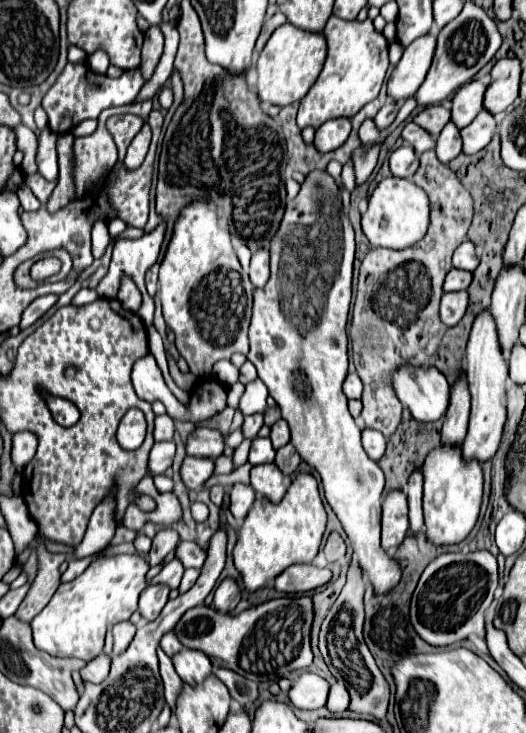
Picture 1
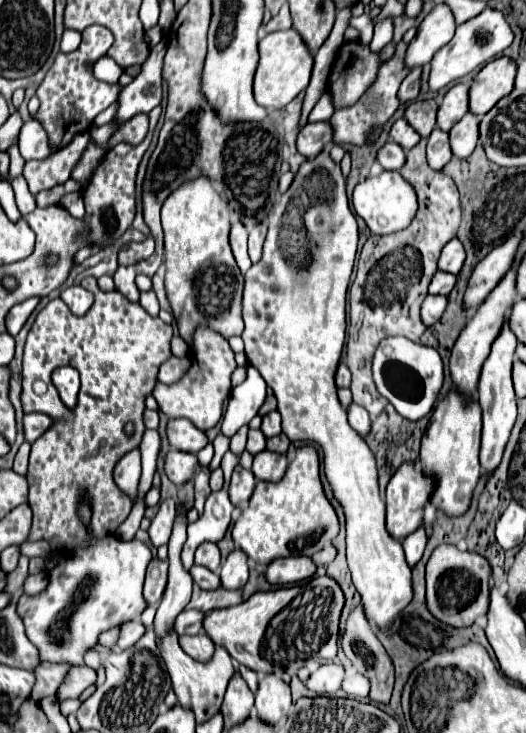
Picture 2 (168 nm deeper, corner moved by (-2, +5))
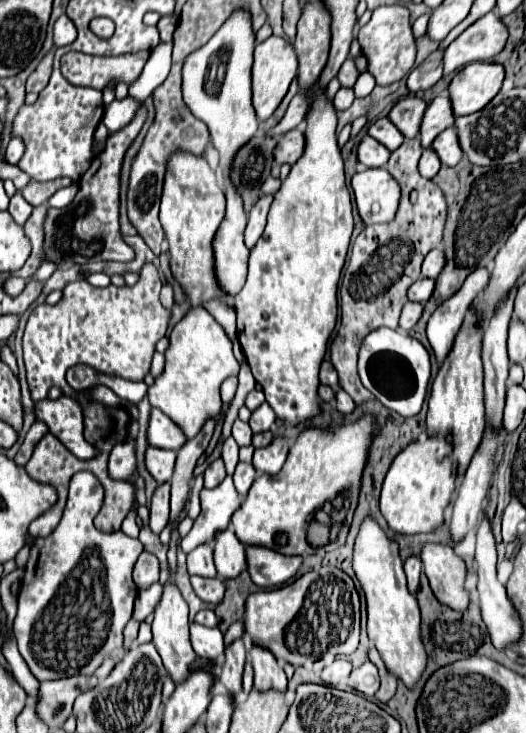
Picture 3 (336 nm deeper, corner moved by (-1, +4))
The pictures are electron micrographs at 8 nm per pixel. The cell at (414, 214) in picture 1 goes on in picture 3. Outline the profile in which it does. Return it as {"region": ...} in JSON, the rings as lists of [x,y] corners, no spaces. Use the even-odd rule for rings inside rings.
{"region":[[[365,169],[351,181],[357,211],[365,225],[389,223],[397,215],[401,187],[385,169]]]}

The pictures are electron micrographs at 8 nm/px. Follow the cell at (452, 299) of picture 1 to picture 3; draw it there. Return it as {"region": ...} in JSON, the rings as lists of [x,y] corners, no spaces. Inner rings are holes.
{"region":[[[409,301],[409,303],[403,307],[403,315],[401,315],[401,321],[399,321],[401,331],[413,329],[413,325],[421,319],[421,315],[423,315],[423,303],[413,303],[413,301]]]}

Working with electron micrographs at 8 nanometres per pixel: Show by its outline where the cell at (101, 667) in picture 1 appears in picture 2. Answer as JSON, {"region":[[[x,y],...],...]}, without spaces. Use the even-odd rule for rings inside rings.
{"region":[[[72,666],[64,678],[64,682],[60,684],[60,688],[56,690],[56,698],[68,700],[68,698],[80,698],[80,694],[96,682],[96,672],[88,666]]]}

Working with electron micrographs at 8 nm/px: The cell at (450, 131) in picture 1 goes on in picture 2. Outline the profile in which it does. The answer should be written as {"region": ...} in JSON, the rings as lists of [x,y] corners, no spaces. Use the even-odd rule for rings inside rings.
{"region":[[[434,128],[430,138],[428,138],[426,158],[428,158],[428,166],[432,170],[442,170],[450,162],[450,158],[452,158],[450,146],[448,146],[446,138],[448,138],[448,132],[442,132],[438,128]]]}

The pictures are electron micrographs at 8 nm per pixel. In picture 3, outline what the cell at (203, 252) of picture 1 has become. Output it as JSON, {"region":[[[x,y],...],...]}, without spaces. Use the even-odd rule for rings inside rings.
{"region":[[[185,151],[173,153],[169,159],[159,219],[169,241],[169,267],[175,281],[183,287],[191,307],[201,307],[205,301],[219,299],[233,307],[233,297],[221,291],[213,271],[213,235],[225,217],[225,195],[217,185],[215,173],[205,157],[195,157]]]}

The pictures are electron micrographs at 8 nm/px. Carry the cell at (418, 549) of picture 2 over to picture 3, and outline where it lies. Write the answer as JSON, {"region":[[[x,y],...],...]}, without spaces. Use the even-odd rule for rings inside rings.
{"region":[[[411,555],[405,559],[405,575],[409,583],[409,591],[415,593],[419,587],[419,575],[421,575],[421,559],[419,555]]]}

